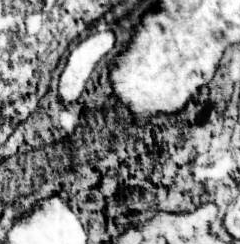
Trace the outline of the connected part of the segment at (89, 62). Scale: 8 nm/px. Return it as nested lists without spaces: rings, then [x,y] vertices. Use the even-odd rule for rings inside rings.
[[[95,31],[71,51],[67,67],[59,77],[59,101],[75,103],[85,91],[85,83],[95,65],[113,49],[115,35],[111,31]]]

